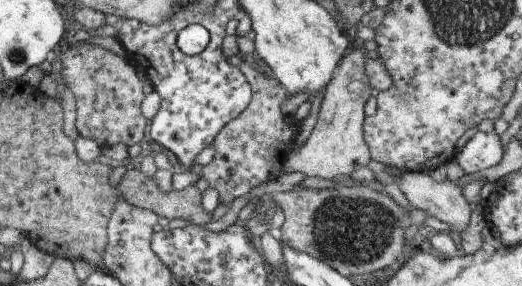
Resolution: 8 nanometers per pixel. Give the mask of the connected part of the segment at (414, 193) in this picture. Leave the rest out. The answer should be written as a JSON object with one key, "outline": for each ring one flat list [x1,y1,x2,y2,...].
{"outline":[[413,170,402,172,396,184,410,207,421,210,427,219,437,218,437,220,445,222,449,228,452,228,458,234,465,230,469,222,469,214,471,214,471,205,465,200,462,189,473,178,474,176,472,175,464,174,455,181,444,179,443,181,436,182,427,172]]}

